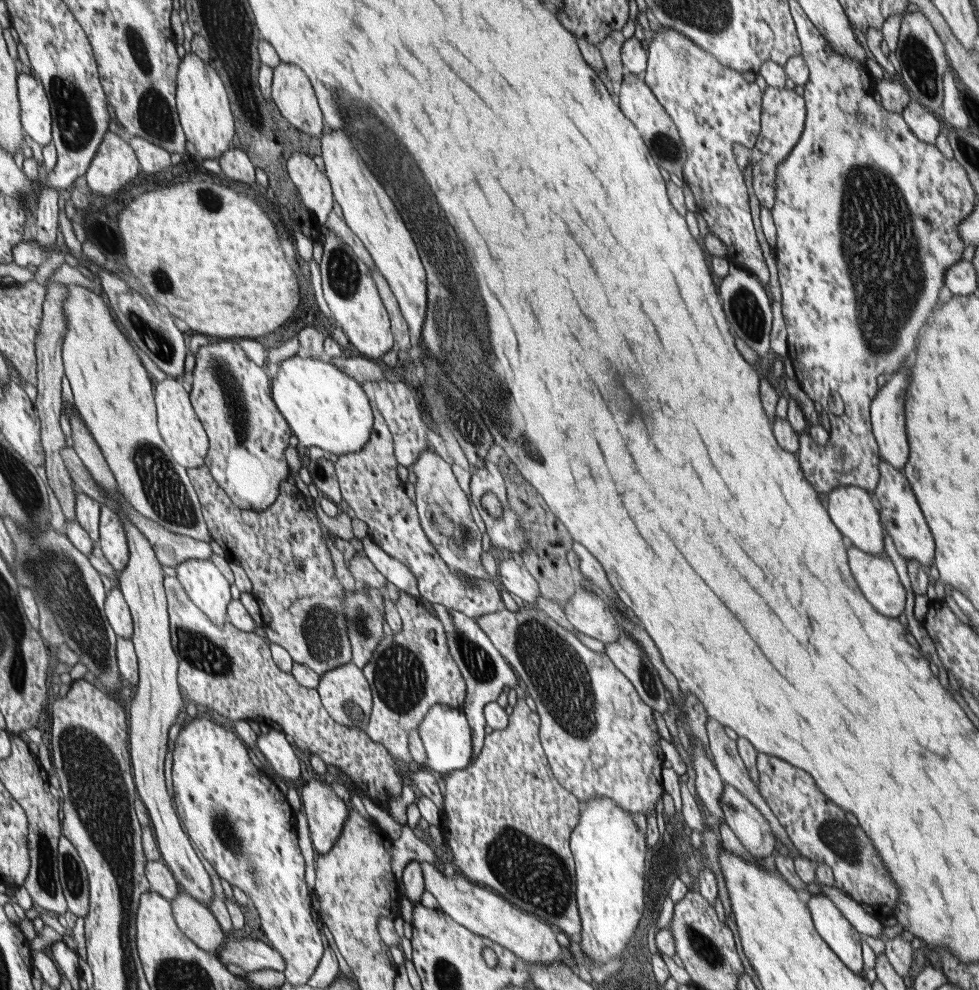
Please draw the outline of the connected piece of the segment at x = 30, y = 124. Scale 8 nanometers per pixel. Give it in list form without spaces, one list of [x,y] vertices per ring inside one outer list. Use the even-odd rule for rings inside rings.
[[[27,70],[17,76],[17,92],[21,98],[21,124],[25,124],[25,134],[31,136],[39,146],[49,144],[51,136],[51,102],[47,92],[41,88],[41,80],[37,80]]]

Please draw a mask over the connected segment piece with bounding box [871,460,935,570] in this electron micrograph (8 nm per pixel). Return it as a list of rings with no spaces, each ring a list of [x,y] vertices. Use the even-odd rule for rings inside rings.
[[[879,460],[879,484],[871,492],[871,498],[877,498],[881,528],[891,538],[897,554],[905,562],[915,560],[927,570],[935,562],[935,542],[933,542],[931,530],[925,524],[925,518],[923,518],[921,508],[915,500],[915,494],[911,492],[911,486],[909,486],[907,478],[899,470],[891,468],[885,460]]]

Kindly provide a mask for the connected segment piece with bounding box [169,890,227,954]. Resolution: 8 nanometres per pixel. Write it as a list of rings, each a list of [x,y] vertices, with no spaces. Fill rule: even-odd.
[[[181,890],[173,900],[169,900],[169,904],[173,908],[173,918],[179,930],[201,950],[217,954],[227,934],[221,930],[213,912]]]

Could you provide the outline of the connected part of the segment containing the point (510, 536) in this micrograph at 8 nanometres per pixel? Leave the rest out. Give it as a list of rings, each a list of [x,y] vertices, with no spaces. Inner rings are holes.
[[[485,458],[485,464],[481,468],[477,468],[471,476],[471,482],[469,482],[469,492],[471,492],[471,500],[479,512],[479,516],[483,518],[485,522],[485,532],[491,540],[491,550],[495,554],[507,554],[507,552],[513,552],[513,556],[517,558],[521,548],[527,546],[525,544],[525,538],[523,538],[523,532],[515,520],[515,512],[511,512],[511,508],[507,508],[507,504],[503,506],[505,500],[505,484],[503,484],[503,478],[499,474],[499,468],[495,462],[487,460]],[[481,492],[493,492],[497,496],[497,502],[501,504],[501,516],[499,518],[491,518],[485,508],[481,506]]]

